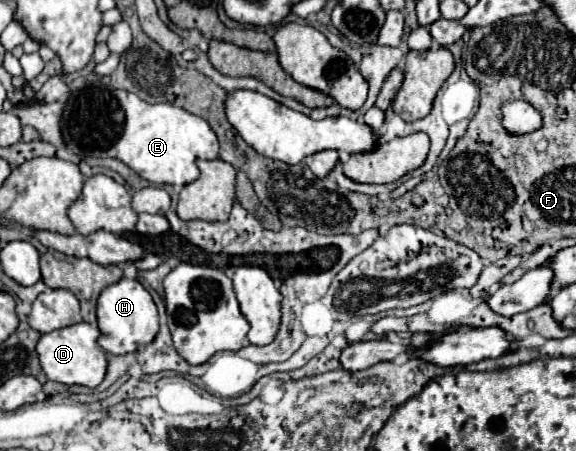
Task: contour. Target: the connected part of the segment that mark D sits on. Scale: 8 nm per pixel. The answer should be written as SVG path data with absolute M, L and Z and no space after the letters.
M77 323L69 325L51 333L45 333L37 341L37 355L41 369L51 381L65 383L65 385L85 385L85 387L97 387L107 371L107 361L105 361L105 351L97 343L99 339L99 329L89 325L89 323Z

